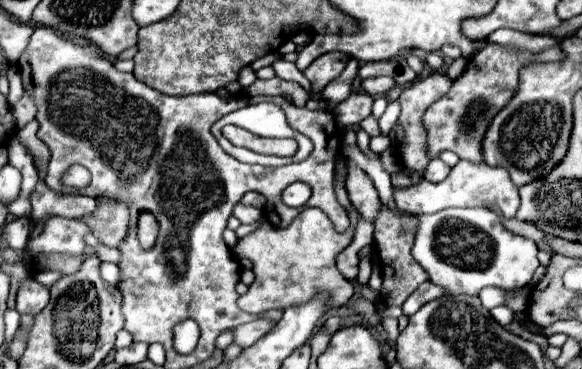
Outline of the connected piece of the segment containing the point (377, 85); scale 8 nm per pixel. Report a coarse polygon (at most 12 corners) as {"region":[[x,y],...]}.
{"region":[[388,76],[362,80],[362,90],[374,96],[388,92],[396,82]]}

